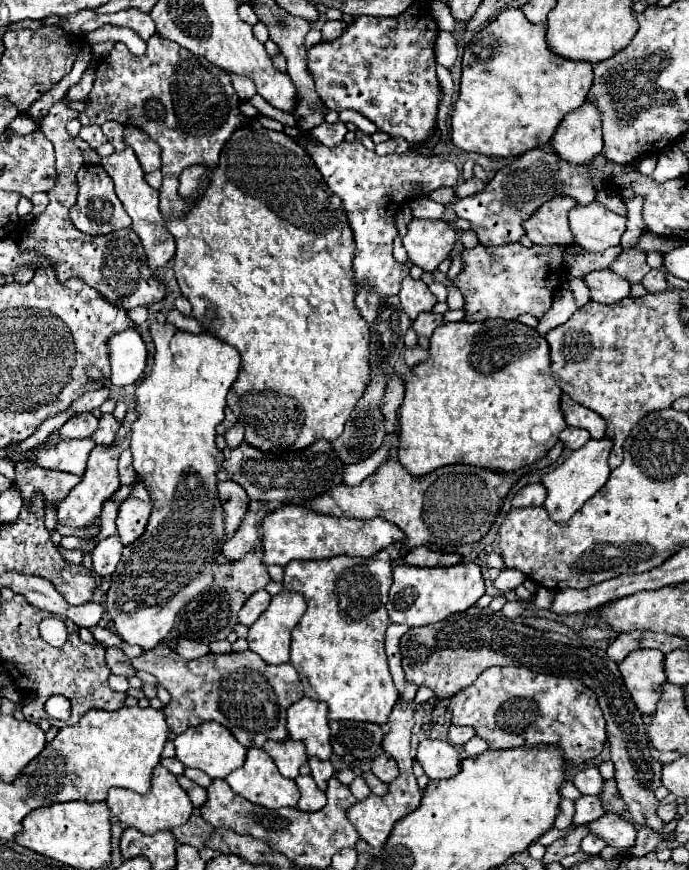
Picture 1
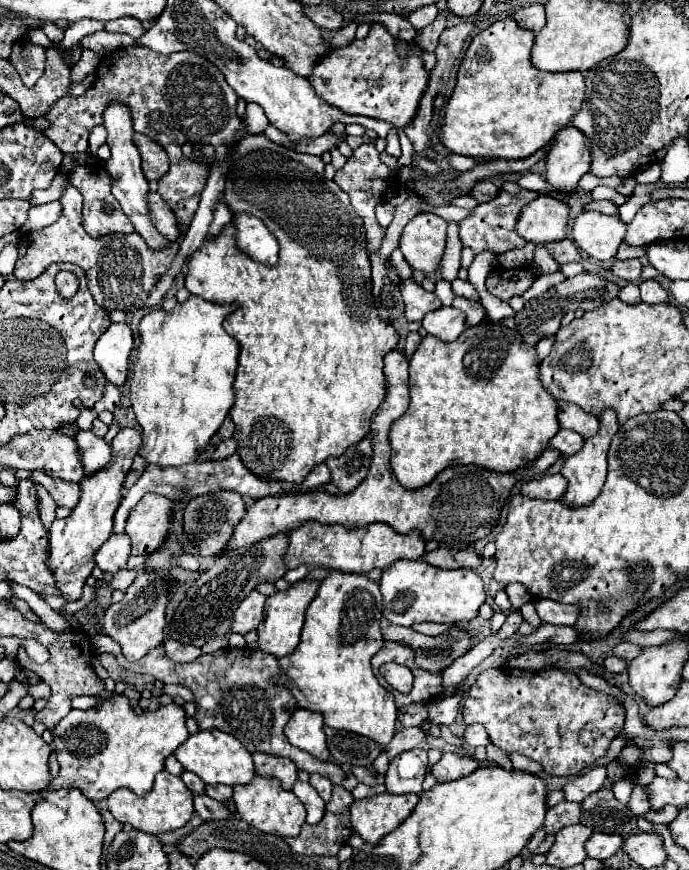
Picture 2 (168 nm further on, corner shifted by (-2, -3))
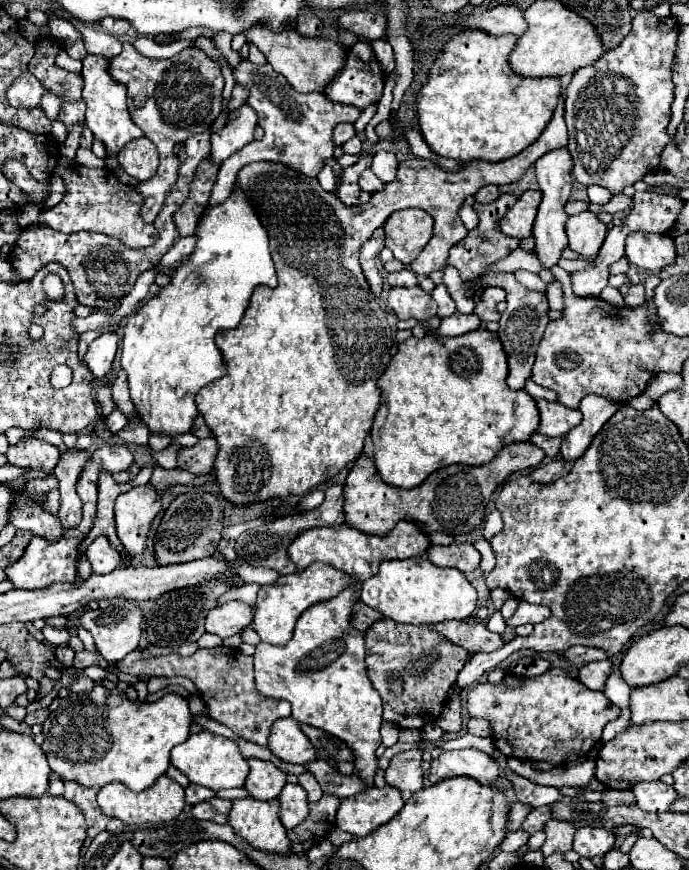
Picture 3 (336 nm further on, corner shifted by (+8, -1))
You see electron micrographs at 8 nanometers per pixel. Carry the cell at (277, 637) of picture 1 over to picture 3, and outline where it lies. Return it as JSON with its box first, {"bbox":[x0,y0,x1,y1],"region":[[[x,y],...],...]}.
{"bbox":[251,562,355,646],"region":[[[319,562],[307,566],[303,572],[279,576],[279,580],[275,584],[261,586],[261,590],[257,594],[257,606],[255,606],[255,616],[253,616],[251,626],[259,634],[261,642],[283,646],[285,642],[291,640],[295,622],[305,608],[313,606],[315,602],[333,598],[333,596],[337,596],[337,592],[341,592],[343,588],[353,586],[353,584],[355,584],[355,580],[349,574],[335,570],[329,564],[319,564]]]}

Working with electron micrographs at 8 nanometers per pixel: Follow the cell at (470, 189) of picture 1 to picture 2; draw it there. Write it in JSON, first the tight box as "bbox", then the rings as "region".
{"bbox":[471,180,499,202],"region":[[[489,180],[477,182],[477,184],[475,184],[475,190],[471,192],[471,196],[473,196],[477,202],[491,202],[497,194],[499,194],[499,188],[497,188],[493,182],[489,182]]]}

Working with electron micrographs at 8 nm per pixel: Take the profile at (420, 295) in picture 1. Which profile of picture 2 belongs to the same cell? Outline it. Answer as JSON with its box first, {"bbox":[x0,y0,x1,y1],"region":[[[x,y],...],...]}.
{"bbox":[399,280,441,322],"region":[[[403,280],[399,284],[401,288],[401,296],[405,302],[405,316],[409,322],[417,322],[421,320],[427,312],[431,310],[439,310],[441,308],[441,300],[433,294],[423,290],[419,284],[415,284],[413,280]]]}

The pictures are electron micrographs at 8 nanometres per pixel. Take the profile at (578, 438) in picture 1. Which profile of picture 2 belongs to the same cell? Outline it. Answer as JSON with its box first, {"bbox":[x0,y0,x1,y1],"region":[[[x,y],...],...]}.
{"bbox":[549,430,583,456],"region":[[[559,430],[551,440],[549,440],[549,448],[559,450],[565,456],[575,454],[579,448],[583,446],[583,436],[575,434],[571,430]]]}

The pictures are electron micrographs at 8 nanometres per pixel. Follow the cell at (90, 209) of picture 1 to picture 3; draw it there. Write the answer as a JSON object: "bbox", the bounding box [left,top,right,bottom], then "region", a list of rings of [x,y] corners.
{"bbox":[41,164,159,248],"region":[[[69,164],[59,166],[57,174],[61,176],[67,192],[55,208],[41,212],[41,224],[47,224],[65,234],[81,230],[101,232],[121,240],[131,248],[145,248],[159,240],[155,224],[145,224],[145,220],[141,220],[141,194],[135,188],[121,184],[109,168],[85,168],[79,164]]]}

